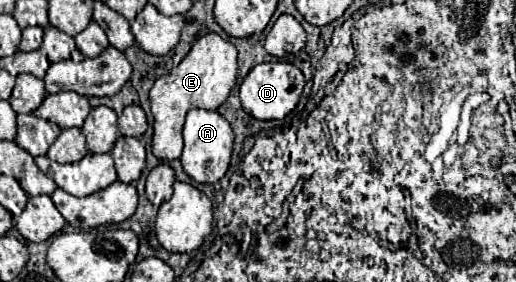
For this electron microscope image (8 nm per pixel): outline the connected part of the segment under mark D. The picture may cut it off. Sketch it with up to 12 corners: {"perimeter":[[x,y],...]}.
{"perimeter":[[261,63],[239,87],[245,113],[283,119],[305,77],[293,63]]}

